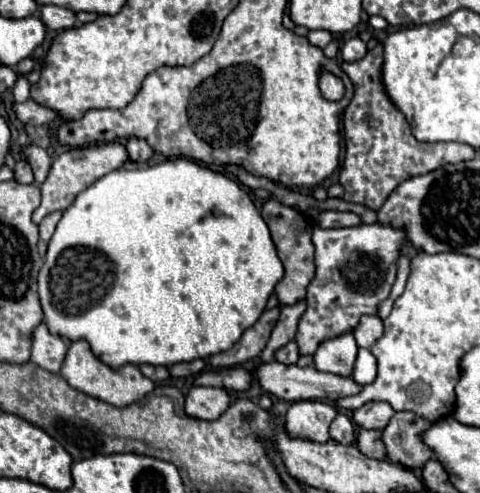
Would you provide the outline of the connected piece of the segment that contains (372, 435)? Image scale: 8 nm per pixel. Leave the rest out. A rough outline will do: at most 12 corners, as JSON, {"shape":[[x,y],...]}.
{"shape":[[359,430],[357,448],[383,460],[383,430]]}

